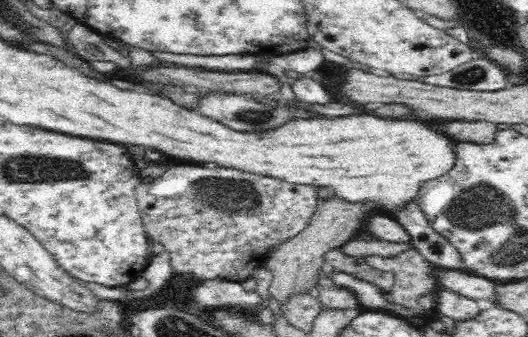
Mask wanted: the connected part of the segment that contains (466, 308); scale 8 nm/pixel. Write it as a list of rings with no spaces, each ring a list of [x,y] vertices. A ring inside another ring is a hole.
[[[448,289],[436,292],[436,311],[439,315],[456,321],[470,321],[480,315],[484,306],[477,300],[468,299]]]

